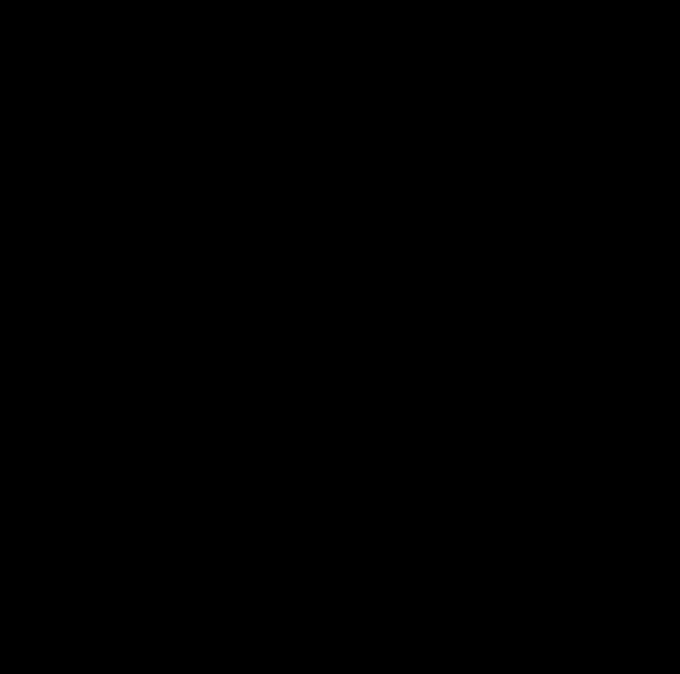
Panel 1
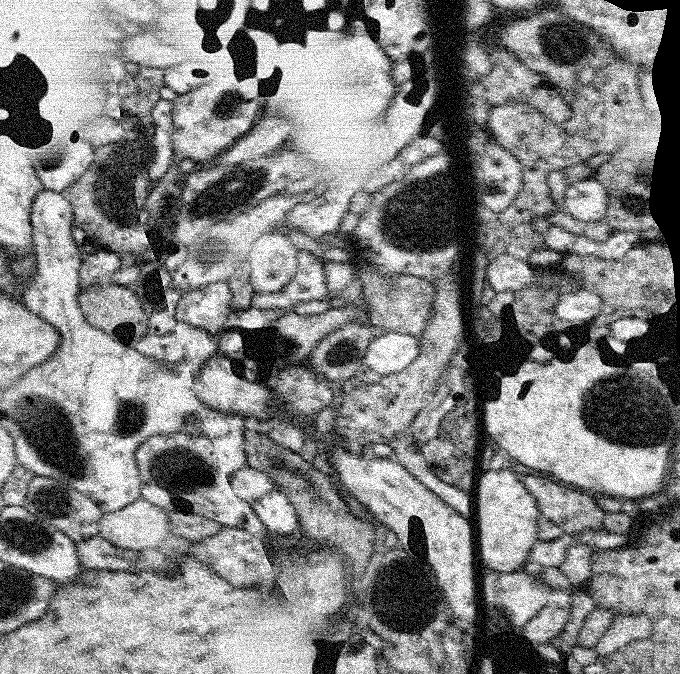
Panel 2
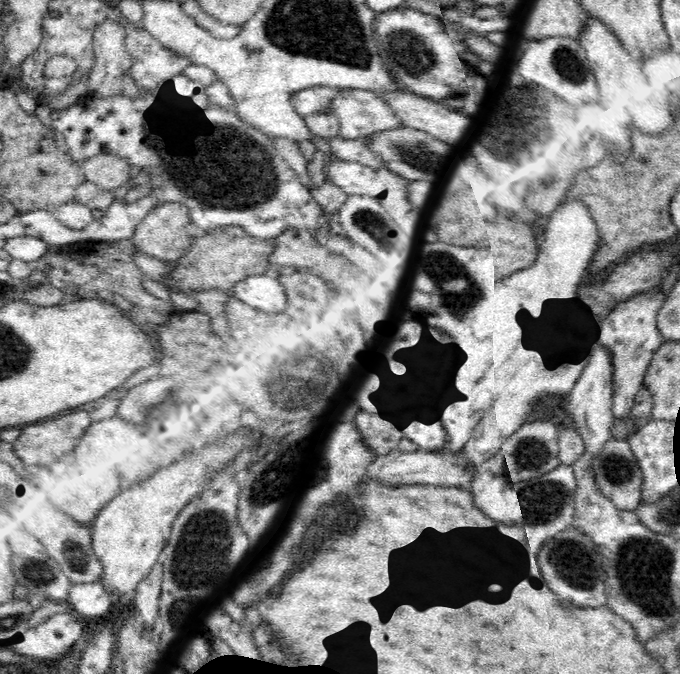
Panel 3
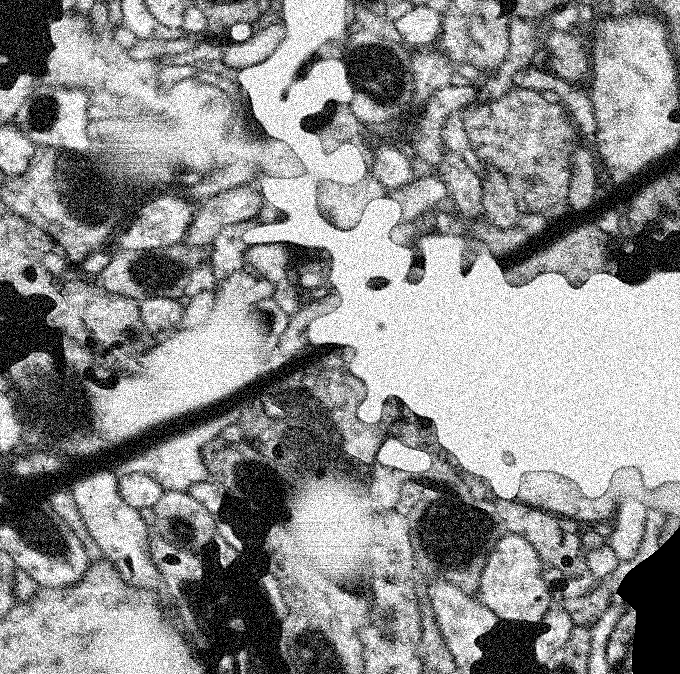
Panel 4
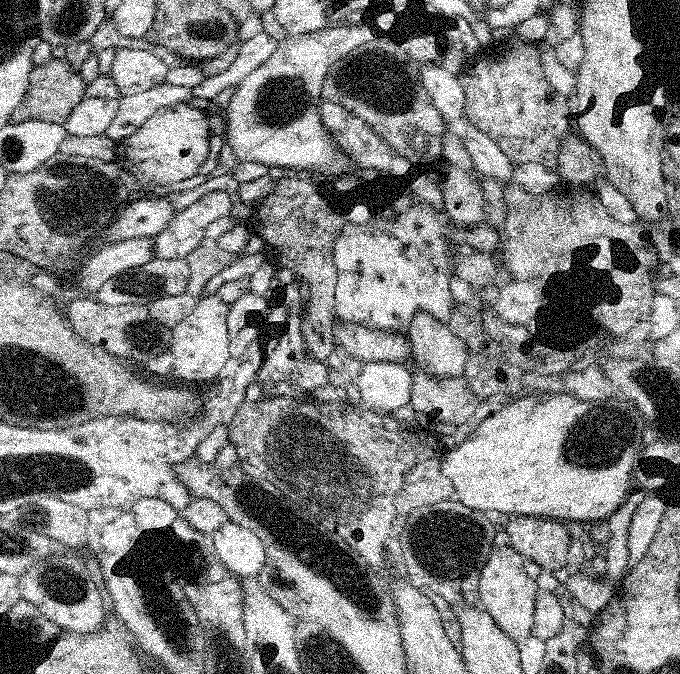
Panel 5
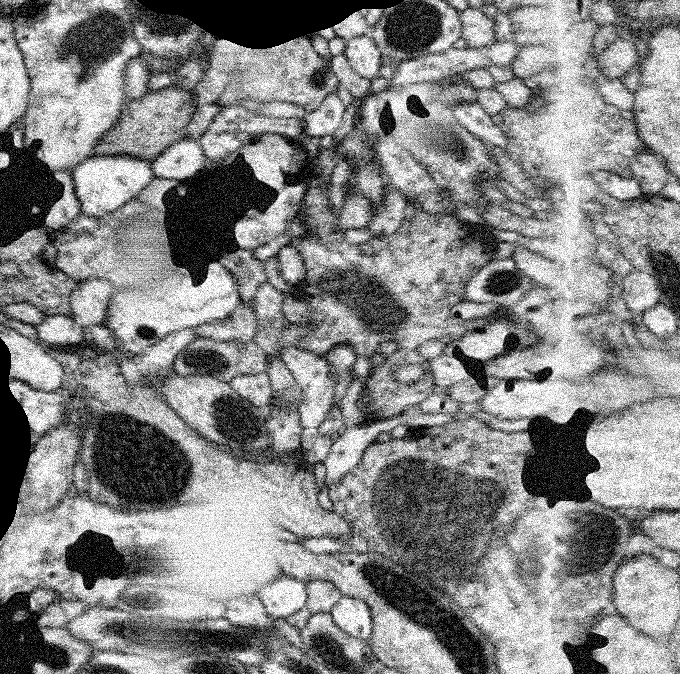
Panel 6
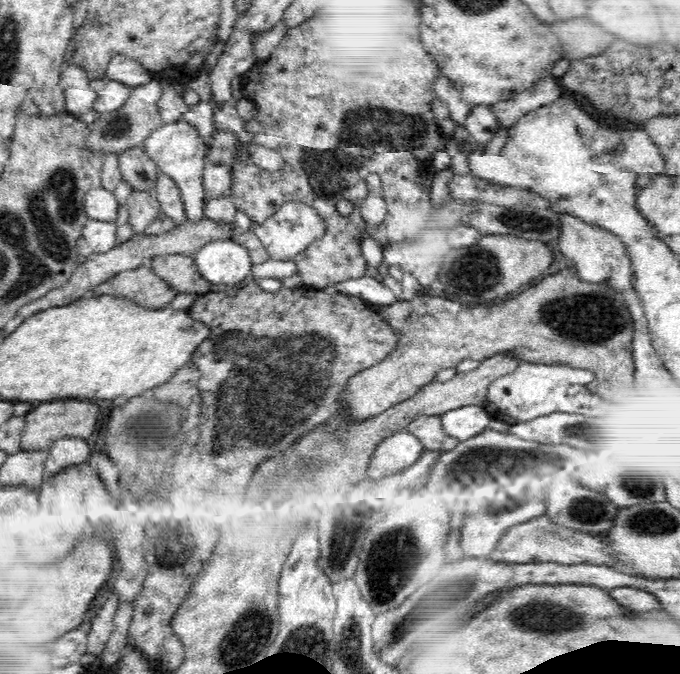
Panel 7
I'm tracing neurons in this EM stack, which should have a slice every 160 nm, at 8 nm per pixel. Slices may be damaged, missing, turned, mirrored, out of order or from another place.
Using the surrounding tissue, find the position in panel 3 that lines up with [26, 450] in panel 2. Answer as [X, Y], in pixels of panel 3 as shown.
[559, 402]

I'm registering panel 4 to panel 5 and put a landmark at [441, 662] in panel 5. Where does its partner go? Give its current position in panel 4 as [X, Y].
[433, 671]

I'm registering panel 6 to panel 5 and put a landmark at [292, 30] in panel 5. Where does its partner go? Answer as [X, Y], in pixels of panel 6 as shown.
[369, 83]

